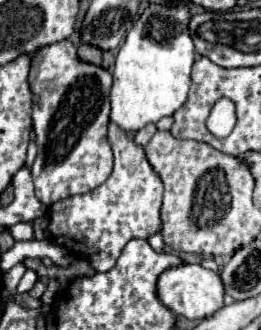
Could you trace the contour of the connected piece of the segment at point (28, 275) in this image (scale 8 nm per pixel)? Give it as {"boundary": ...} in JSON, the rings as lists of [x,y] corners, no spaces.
{"boundary":[[[27,269],[25,271],[25,275],[23,275],[23,279],[19,281],[19,287],[17,287],[17,291],[19,293],[25,293],[25,291],[31,291],[33,287],[35,287],[35,283],[39,281],[39,275],[33,271],[33,269]]]}

